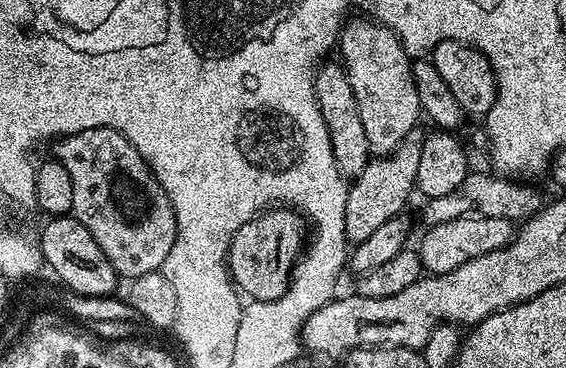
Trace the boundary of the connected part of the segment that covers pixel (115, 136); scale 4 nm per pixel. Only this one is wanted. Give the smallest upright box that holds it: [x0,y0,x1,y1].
[56,128,180,278]

